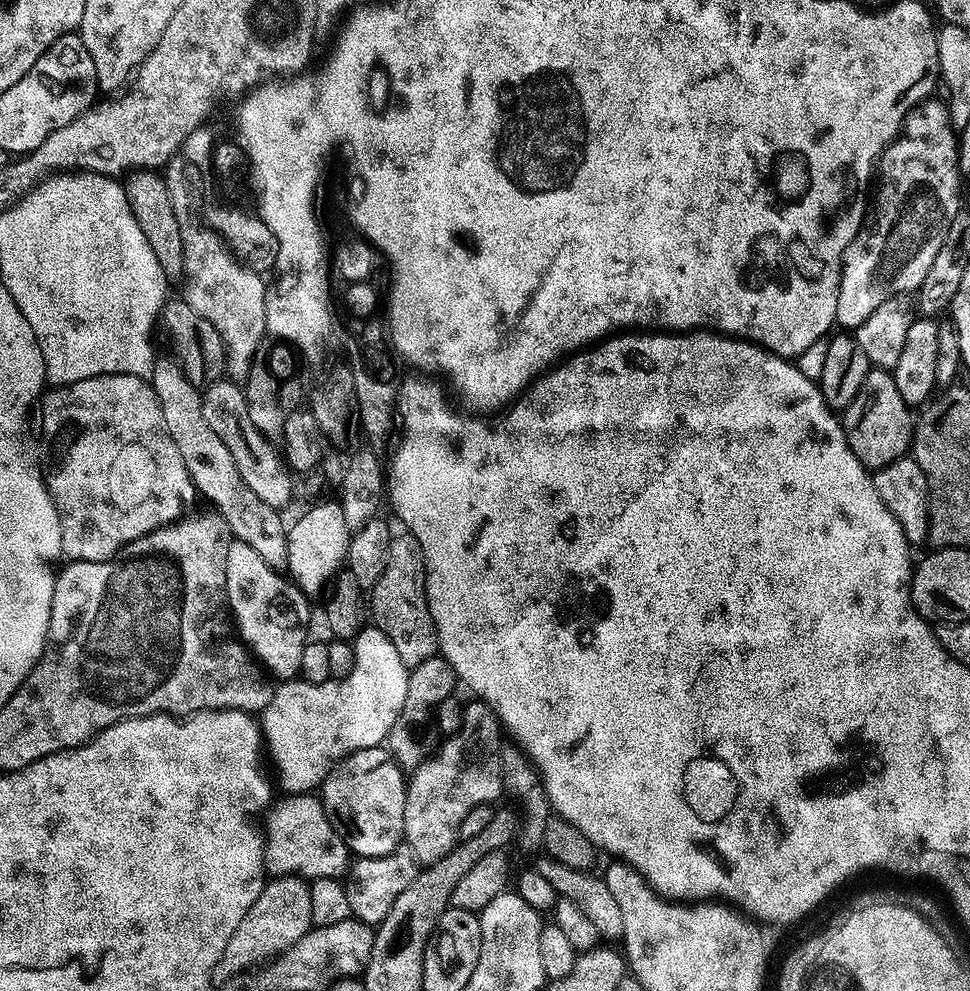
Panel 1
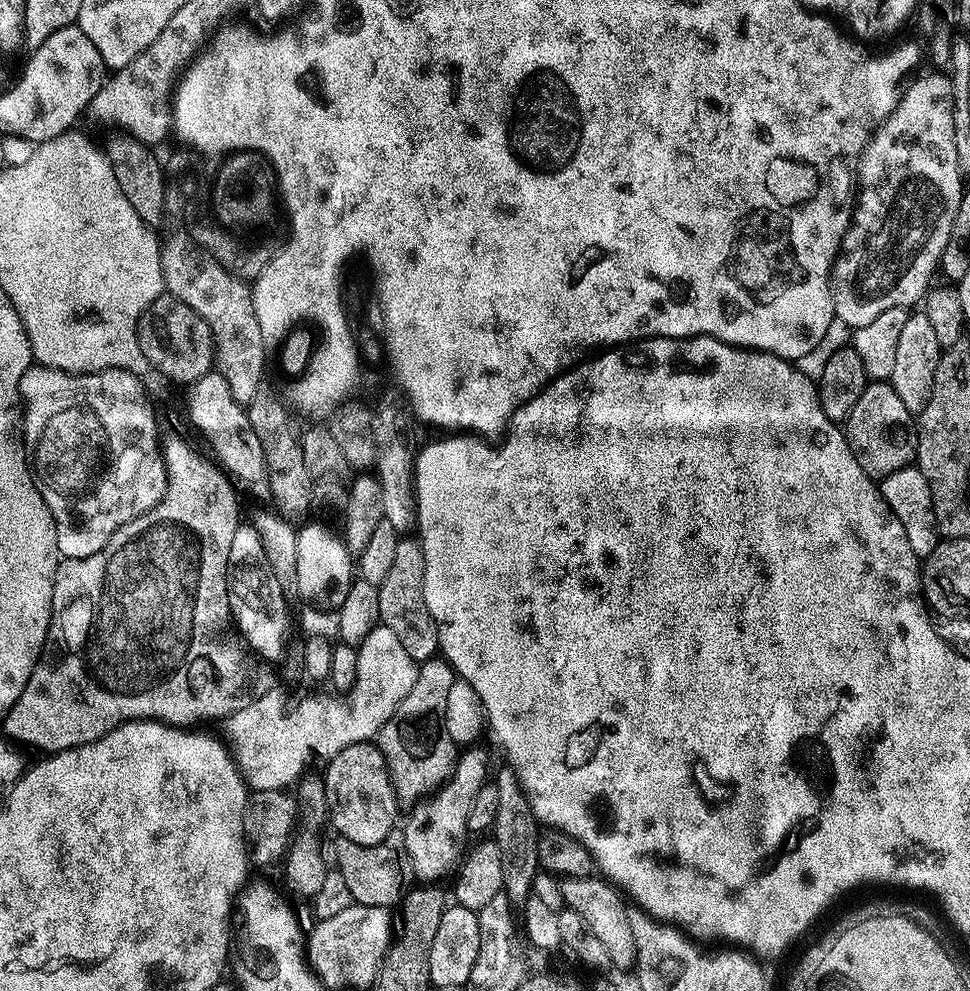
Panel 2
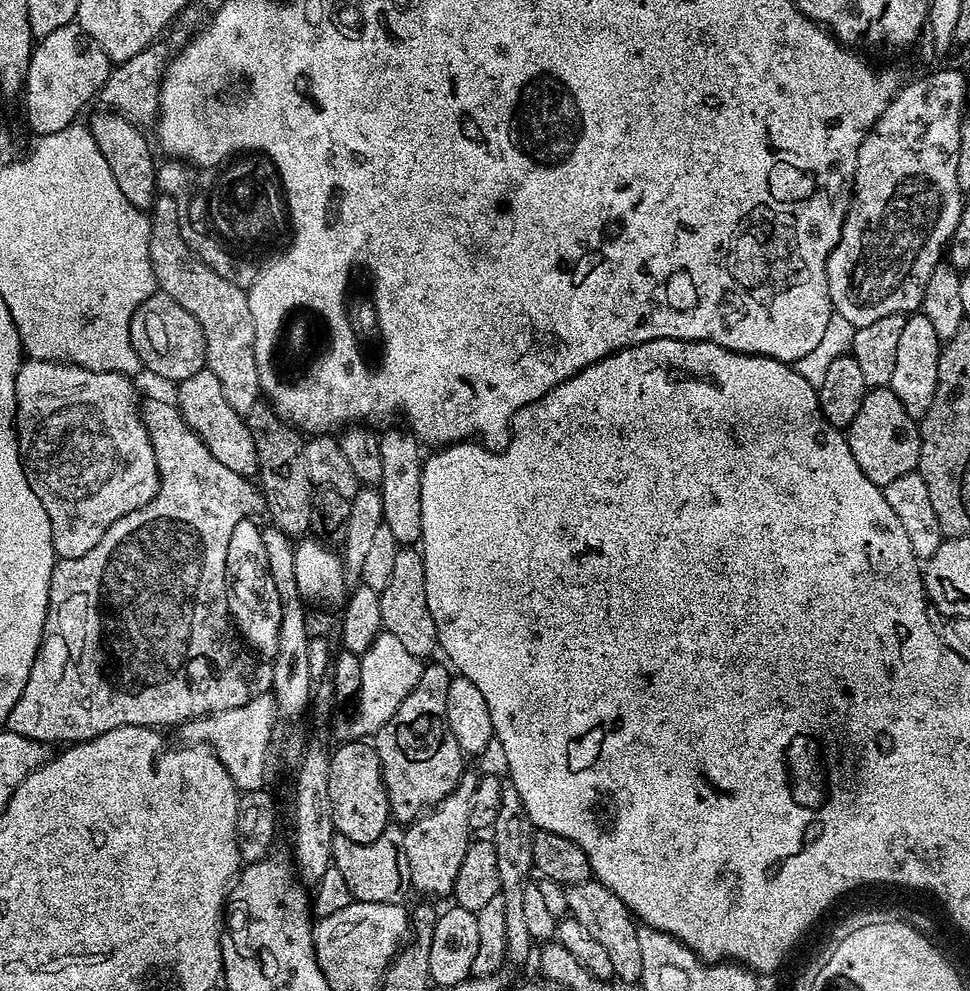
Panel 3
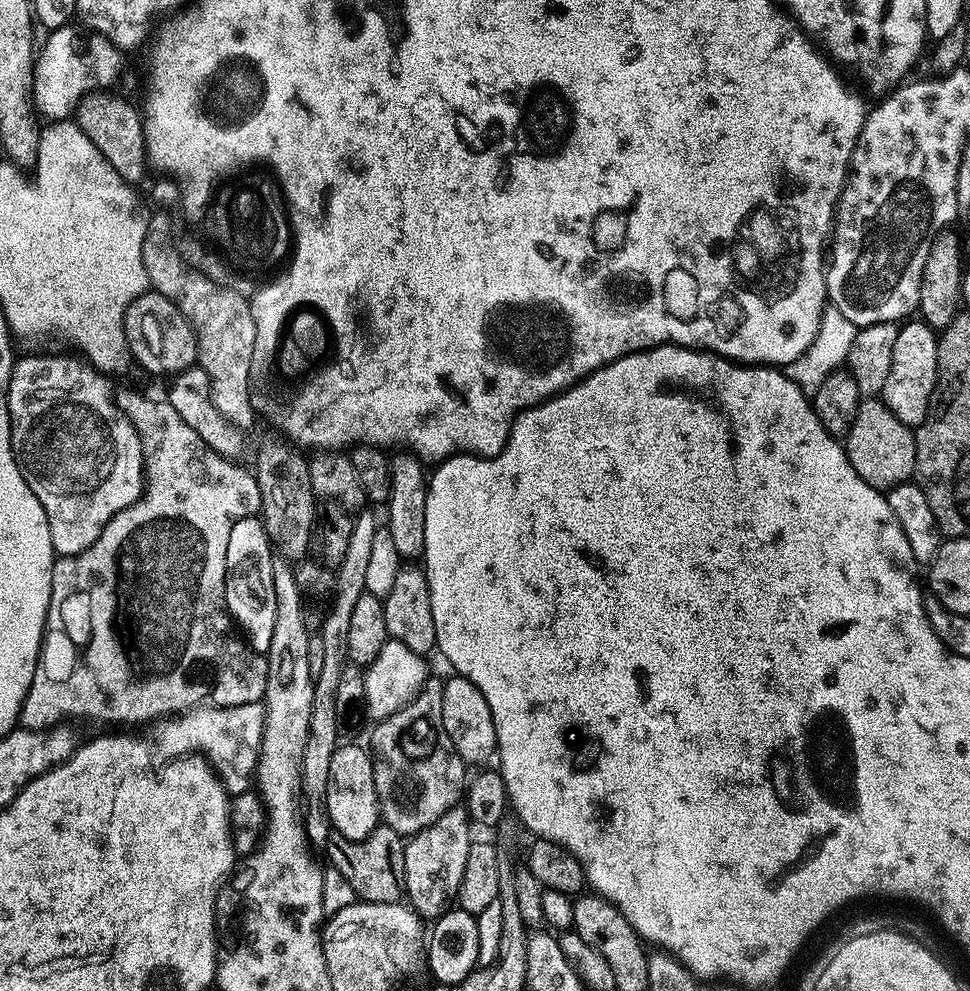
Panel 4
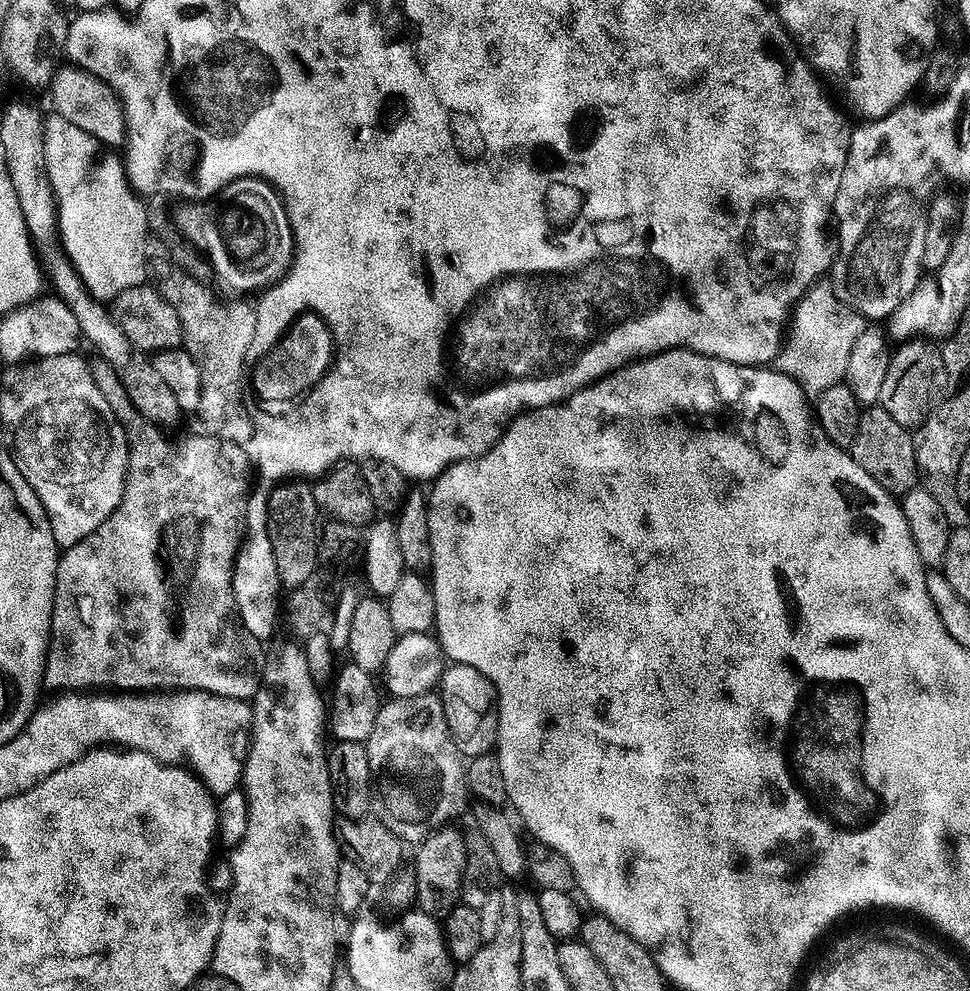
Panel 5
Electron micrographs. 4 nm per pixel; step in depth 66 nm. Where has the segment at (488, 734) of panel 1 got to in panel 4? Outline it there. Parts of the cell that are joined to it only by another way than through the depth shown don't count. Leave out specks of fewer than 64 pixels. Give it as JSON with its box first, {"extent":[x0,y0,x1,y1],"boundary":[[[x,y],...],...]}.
{"extent":[404,806,474,918],"boundary":[[[457,806],[446,810],[446,814],[442,814],[438,822],[426,826],[426,830],[407,837],[404,846],[404,896],[411,908],[422,918],[442,915],[455,901],[458,886],[462,886],[462,873],[466,871],[466,854],[470,854],[470,846],[474,839],[472,831],[474,828],[468,819],[467,807]]]}

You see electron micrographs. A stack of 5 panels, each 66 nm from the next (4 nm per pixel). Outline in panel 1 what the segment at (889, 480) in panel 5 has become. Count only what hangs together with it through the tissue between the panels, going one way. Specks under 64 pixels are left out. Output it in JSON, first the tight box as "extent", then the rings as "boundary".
{"extent":[842,368,914,470],"boundary":[[[882,368],[869,370],[862,382],[862,390],[858,390],[854,402],[850,402],[850,406],[842,412],[846,442],[850,450],[854,450],[855,460],[862,462],[864,468],[875,470],[909,455],[914,435],[912,412],[902,394],[898,394],[891,371]]]}

